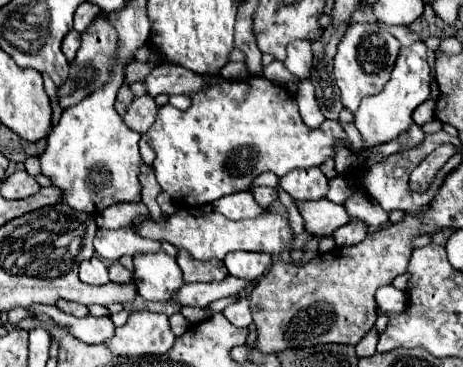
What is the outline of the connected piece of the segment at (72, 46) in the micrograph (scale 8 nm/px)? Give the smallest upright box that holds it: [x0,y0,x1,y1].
[62,31,80,61]

